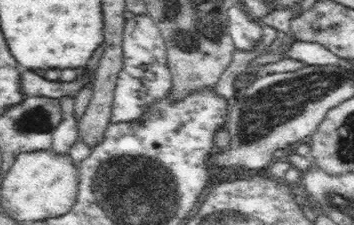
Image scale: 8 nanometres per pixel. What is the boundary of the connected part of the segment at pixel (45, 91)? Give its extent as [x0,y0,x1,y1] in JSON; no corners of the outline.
[20,70,91,99]

